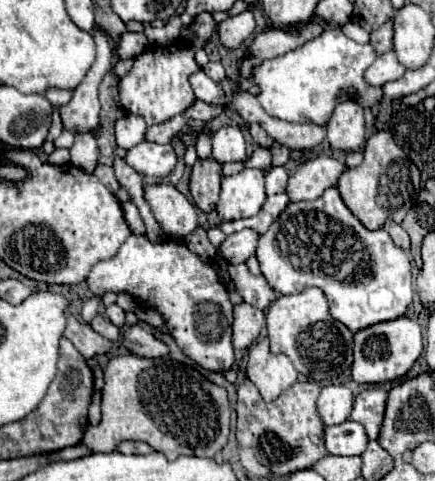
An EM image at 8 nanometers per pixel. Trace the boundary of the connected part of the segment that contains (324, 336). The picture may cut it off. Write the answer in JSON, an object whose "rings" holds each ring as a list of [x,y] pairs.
{"rings":[[[307,288],[299,294],[279,296],[269,306],[267,332],[271,340],[271,352],[287,354],[293,366],[309,380],[331,380],[353,364],[353,332],[331,318],[329,302],[321,288]]]}

